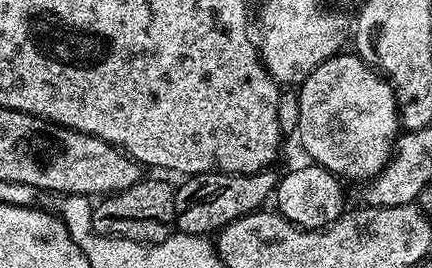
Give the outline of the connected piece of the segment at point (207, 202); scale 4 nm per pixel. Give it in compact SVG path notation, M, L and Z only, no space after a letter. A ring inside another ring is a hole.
M272 168L263 169L259 173L195 173L184 178L185 181L180 186L179 184L175 189L175 219L173 220L173 224L175 226L176 232L179 233L188 233L190 235L213 235L218 231L225 228L226 225L230 225L235 219L239 219L243 215L247 215L248 213L258 212L262 208L261 205L265 200L272 198L274 196L277 183L279 180L278 174L273 174L274 170Z

